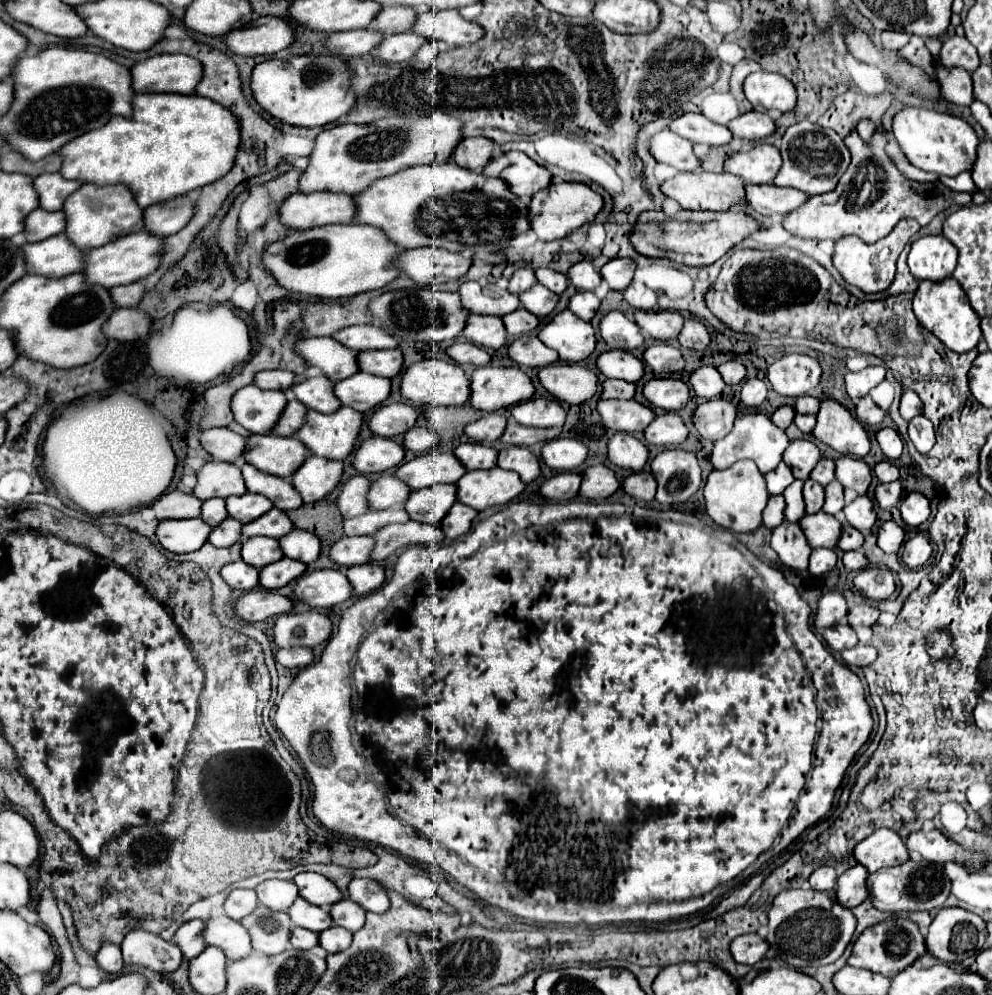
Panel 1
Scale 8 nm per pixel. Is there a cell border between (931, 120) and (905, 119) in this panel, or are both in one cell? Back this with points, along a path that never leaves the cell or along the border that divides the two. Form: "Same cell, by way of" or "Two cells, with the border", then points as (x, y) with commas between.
Same cell, by way of (914, 123)

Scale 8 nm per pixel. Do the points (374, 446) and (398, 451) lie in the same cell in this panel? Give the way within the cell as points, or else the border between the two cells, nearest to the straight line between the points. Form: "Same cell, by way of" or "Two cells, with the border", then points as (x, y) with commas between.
Same cell, by way of (386, 446)

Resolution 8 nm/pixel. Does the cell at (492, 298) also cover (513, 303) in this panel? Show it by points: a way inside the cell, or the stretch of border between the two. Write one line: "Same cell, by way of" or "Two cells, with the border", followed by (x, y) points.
Same cell, by way of (502, 303)

